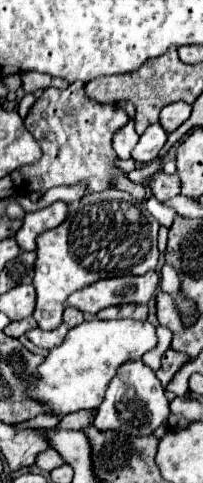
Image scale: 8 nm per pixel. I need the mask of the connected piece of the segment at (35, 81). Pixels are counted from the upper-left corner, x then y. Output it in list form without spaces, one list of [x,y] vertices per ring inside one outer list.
[[[30,70],[30,72],[22,72],[22,86],[24,86],[24,92],[36,92],[36,90],[46,88],[46,86],[66,88],[68,82],[62,78],[54,78],[50,74],[38,74],[38,72]]]

